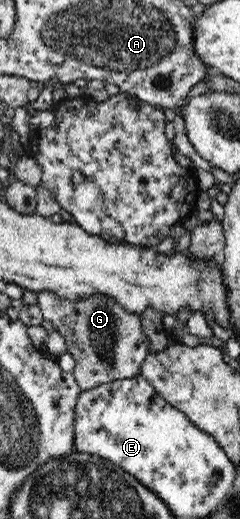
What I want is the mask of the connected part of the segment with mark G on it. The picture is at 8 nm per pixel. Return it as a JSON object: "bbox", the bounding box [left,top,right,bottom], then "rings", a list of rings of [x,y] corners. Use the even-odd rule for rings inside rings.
{"bbox":[36,291,150,392],"rings":[[[53,291],[36,293],[42,319],[53,324],[67,344],[66,353],[76,362],[72,374],[81,392],[96,389],[99,384],[131,379],[140,373],[140,366],[150,354],[150,340],[142,329],[142,316],[133,314],[111,296],[93,295],[71,300]]]}

